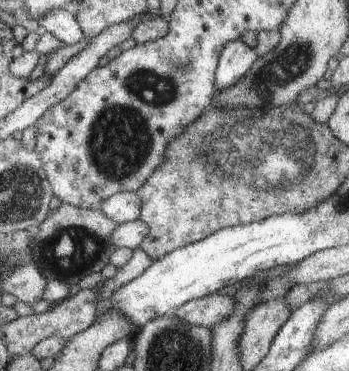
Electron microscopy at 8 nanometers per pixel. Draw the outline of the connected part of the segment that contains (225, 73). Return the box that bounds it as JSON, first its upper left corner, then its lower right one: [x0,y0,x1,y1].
[215,38,258,90]

